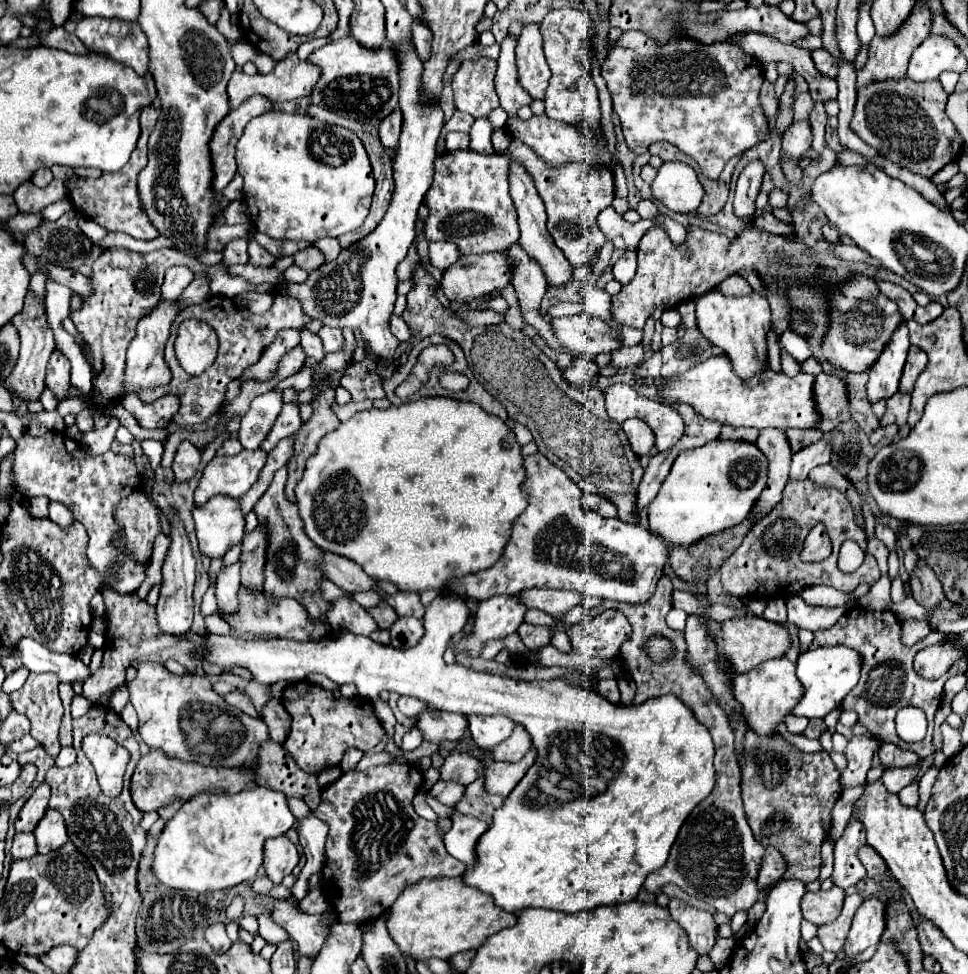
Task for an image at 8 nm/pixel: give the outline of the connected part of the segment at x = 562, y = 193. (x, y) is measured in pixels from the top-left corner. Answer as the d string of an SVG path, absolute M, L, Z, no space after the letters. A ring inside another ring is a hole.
M516 138L510 144L510 156L516 162L522 162L524 170L532 176L540 198L544 200L548 214L546 226L550 236L554 238L554 244L564 252L564 256L572 262L574 268L590 262L606 242L604 234L600 234L600 228L596 226L596 218L600 210L604 210L614 200L612 172L588 168L582 164L570 164L562 166L560 170L548 170L548 166L534 154L534 150L518 142Z

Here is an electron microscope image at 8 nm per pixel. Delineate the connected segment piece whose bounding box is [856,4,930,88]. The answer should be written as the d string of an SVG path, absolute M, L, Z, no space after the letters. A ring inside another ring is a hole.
M920 4L912 10L910 18L906 20L906 24L902 26L902 30L898 30L894 36L890 38L880 38L876 36L872 42L870 42L870 48L868 48L868 60L866 64L858 70L858 80L856 80L856 88L862 88L866 84L872 84L876 80L882 80L882 78L904 78L906 76L906 66L910 62L910 56L912 52L916 50L916 46L928 36L930 32L930 12L924 10Z

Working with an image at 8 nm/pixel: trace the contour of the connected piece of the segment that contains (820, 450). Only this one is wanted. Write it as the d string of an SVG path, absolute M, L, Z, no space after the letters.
M818 440L806 448L802 448L800 452L792 454L792 470L788 480L804 480L808 478L808 472L812 468L816 468L818 464L826 464L830 460L832 448L826 440Z

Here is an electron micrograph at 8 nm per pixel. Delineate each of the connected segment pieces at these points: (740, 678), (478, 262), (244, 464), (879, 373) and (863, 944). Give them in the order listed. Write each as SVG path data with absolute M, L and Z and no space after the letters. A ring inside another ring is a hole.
M778 658L778 660L768 660L750 672L736 674L734 678L734 698L742 704L744 708L744 718L752 730L760 736L774 738L778 736L776 726L784 722L784 718L790 714L792 706L800 700L800 694L804 688L800 686L800 680L796 678L796 666L788 662L788 658Z
M504 252L460 256L454 266L442 274L442 288L448 300L472 302L478 296L502 290L510 284L512 260Z
M242 450L236 456L216 456L208 462L194 492L196 506L208 502L214 494L226 494L232 498L240 498L254 484L264 468L266 452L264 450Z
M900 322L896 334L892 334L892 342L884 346L880 358L870 368L870 380L868 380L870 402L876 402L880 398L890 398L892 394L898 392L898 380L902 374L902 366L906 362L908 348L910 348L908 326L906 322Z
M870 896L864 900L852 920L852 928L844 944L846 956L856 956L866 948L880 944L884 926L884 902L878 896Z

